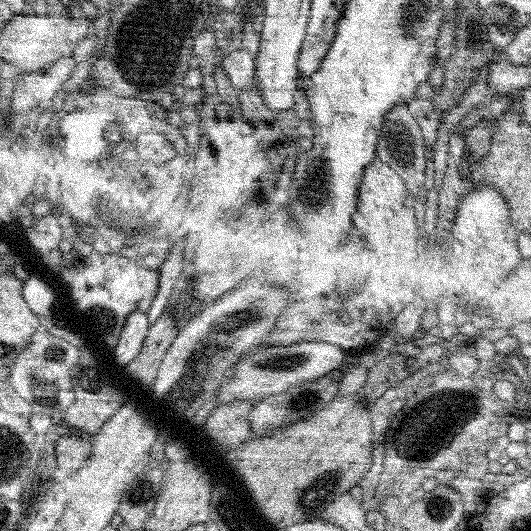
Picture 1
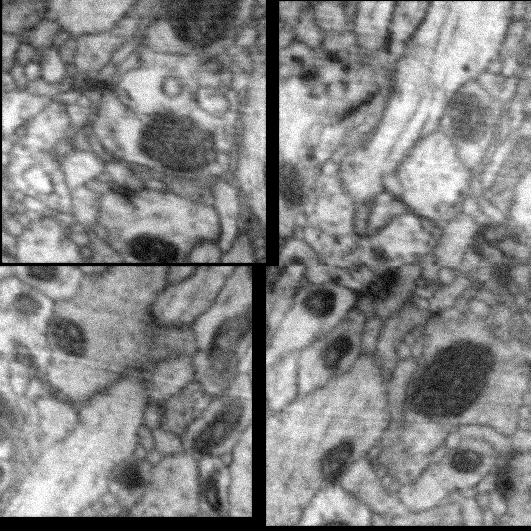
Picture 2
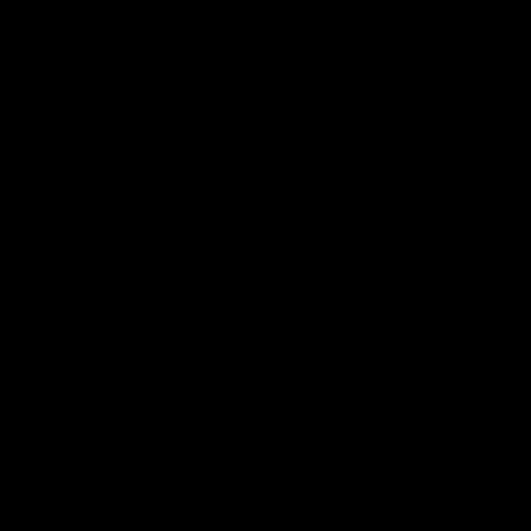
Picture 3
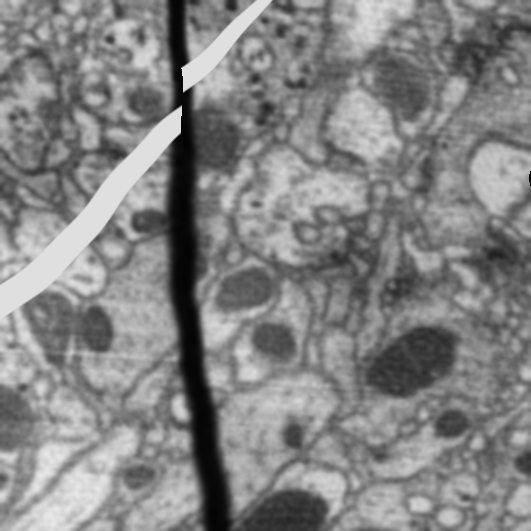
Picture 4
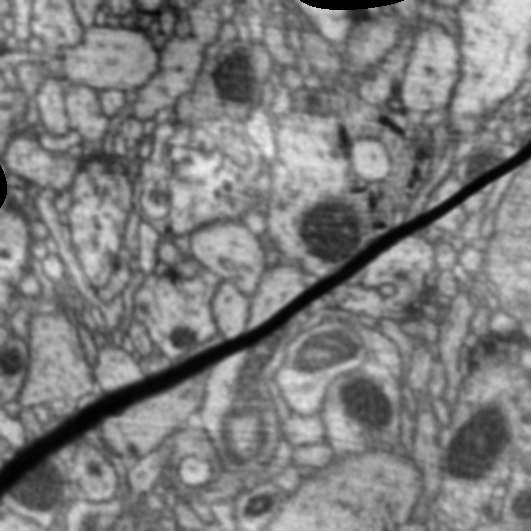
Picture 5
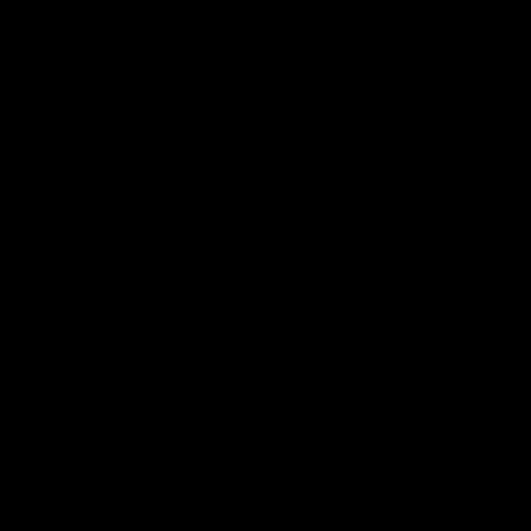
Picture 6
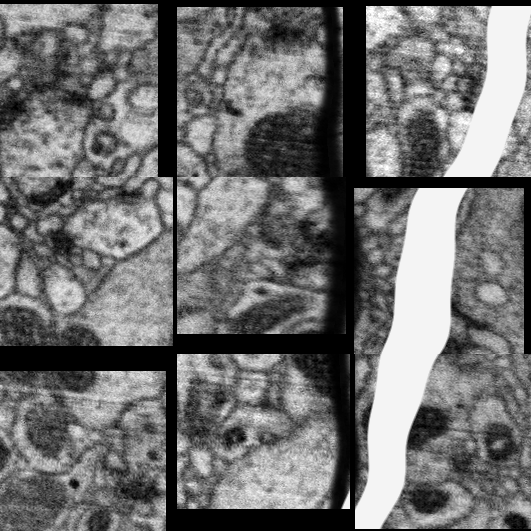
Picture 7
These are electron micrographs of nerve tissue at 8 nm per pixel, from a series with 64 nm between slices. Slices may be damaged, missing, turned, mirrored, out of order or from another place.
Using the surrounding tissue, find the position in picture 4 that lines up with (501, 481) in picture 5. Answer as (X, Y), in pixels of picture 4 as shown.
(430, 396)

